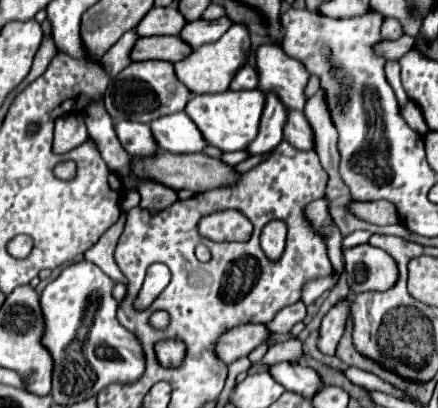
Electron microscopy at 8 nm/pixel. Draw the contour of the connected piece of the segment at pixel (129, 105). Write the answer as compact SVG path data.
M146 60L146 62L132 62L126 70L122 70L106 88L106 110L114 118L114 122L120 120L132 120L150 124L152 120L158 120L168 114L182 112L186 104L190 102L192 92L186 90L186 86L178 80L174 72L174 64L162 62L162 60Z

